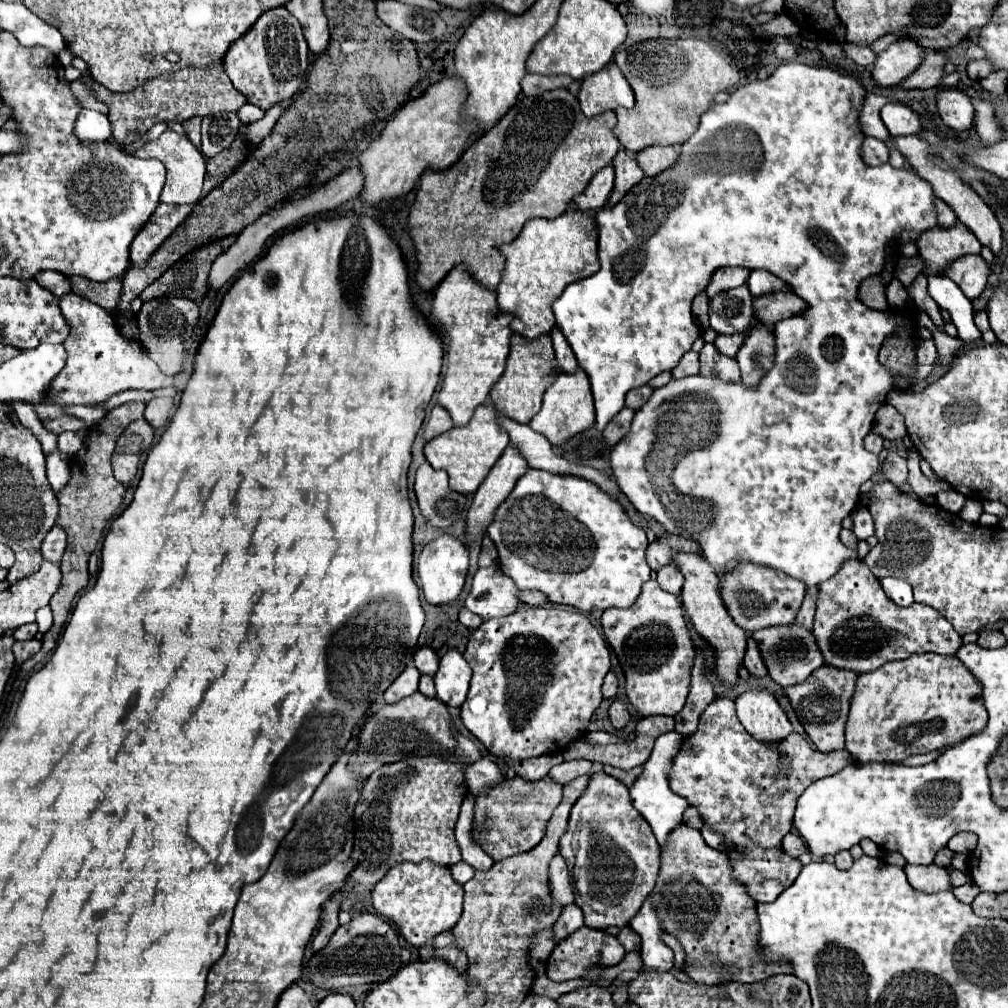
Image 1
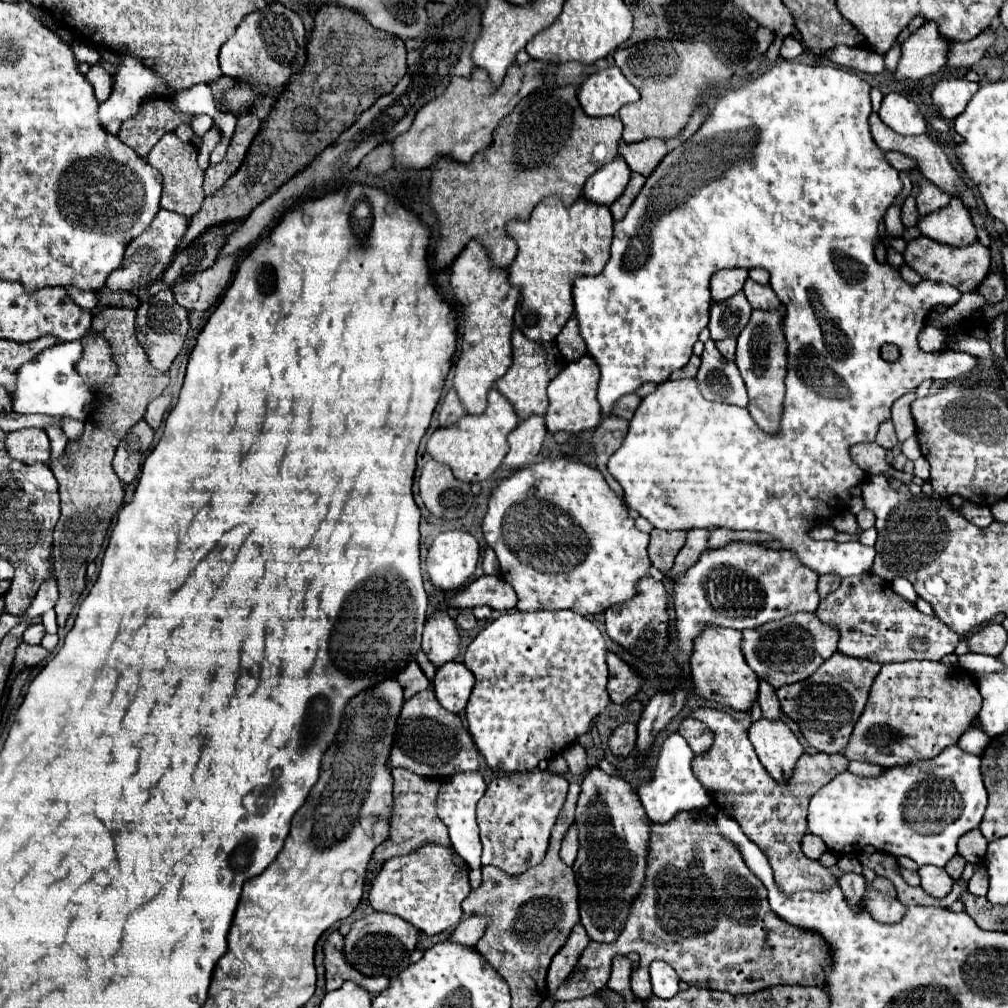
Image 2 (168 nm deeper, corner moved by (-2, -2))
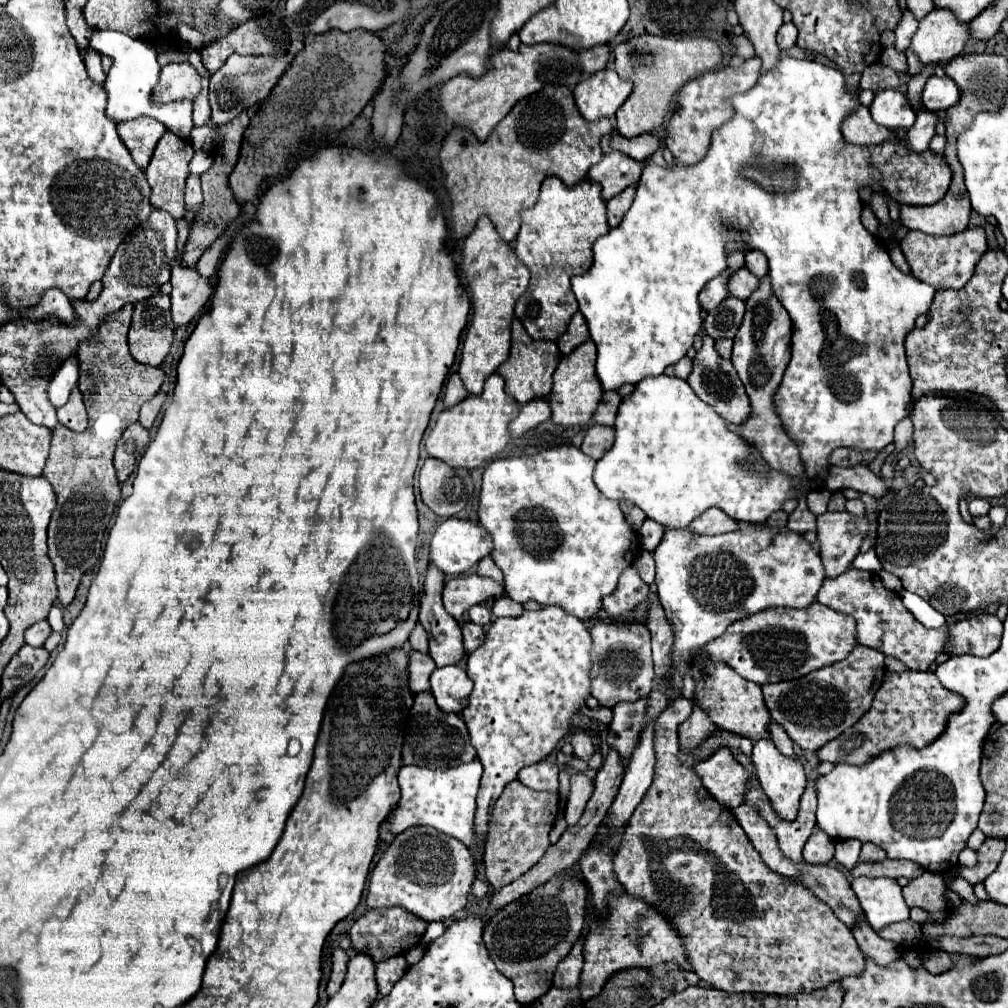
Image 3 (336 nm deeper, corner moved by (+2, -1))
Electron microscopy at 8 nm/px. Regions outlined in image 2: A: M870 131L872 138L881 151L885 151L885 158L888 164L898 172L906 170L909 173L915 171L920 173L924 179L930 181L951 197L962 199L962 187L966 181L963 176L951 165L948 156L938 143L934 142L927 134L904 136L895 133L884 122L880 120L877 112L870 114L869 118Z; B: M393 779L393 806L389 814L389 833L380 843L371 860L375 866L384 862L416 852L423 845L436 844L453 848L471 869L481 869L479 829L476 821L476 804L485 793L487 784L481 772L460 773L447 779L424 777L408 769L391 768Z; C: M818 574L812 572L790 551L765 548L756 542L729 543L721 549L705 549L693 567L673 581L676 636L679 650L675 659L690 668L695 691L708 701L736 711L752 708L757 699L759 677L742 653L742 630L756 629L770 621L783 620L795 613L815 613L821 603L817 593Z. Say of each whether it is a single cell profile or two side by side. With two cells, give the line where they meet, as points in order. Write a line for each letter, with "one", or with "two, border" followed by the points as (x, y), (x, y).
A: two, border (885, 151), (896, 150), (910, 157), (915, 162), (914, 170)
B: two, border (446, 779), (439, 787), (439, 793), (436, 797), (436, 813), (448, 831), (451, 847)
C: two, border (740, 631), (731, 627), (705, 625), (692, 641), (687, 666)

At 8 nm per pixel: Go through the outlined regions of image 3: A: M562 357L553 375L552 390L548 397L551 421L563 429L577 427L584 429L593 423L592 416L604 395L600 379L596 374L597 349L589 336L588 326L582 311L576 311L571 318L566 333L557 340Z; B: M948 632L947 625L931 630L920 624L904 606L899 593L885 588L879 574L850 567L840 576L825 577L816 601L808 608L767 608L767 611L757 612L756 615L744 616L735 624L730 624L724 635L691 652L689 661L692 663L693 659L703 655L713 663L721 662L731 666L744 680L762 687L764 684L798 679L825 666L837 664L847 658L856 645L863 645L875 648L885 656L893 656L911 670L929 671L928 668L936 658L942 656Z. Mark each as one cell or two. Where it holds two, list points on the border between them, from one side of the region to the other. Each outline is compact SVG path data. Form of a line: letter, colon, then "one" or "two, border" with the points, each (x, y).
A: two, border (590, 339), (586, 339), (562, 356)
B: two, border (816, 601), (840, 612), (848, 613), (855, 620), (857, 644)

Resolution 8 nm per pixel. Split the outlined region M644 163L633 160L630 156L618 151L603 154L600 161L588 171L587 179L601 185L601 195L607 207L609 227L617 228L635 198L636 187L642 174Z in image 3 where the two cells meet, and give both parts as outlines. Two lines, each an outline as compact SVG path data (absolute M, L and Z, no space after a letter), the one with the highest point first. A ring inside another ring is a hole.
M618 151L603 154L600 161L588 171L587 179L601 185L604 201L611 200L630 186L637 186L644 163L633 160Z
M630 186L611 200L605 201L609 227L617 228L635 198L636 187Z

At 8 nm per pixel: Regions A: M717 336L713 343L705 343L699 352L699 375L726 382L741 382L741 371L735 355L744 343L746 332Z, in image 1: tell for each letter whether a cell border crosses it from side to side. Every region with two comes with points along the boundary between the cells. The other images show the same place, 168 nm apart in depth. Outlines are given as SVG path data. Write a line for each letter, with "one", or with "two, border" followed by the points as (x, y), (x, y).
A: two, border (713, 342), (713, 345), (720, 352), (734, 358)

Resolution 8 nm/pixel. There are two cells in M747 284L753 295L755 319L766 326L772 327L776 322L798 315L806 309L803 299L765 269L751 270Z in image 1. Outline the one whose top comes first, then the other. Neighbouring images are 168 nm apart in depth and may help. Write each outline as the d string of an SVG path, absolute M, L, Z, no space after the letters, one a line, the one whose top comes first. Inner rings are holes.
M765 269L751 270L747 279L748 289L753 296L768 295L780 290L787 289L781 279L765 271Z
M789 289L752 297L756 321L772 327L776 322L805 311L806 303Z

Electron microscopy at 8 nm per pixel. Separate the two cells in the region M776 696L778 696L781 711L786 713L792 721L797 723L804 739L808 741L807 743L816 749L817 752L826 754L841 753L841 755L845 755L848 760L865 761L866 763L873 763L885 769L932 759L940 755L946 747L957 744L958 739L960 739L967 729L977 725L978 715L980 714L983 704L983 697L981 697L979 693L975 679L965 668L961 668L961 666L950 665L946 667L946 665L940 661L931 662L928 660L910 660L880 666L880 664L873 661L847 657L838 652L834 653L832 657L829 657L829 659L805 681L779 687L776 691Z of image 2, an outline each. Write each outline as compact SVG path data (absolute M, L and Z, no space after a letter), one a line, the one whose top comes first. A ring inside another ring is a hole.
M834 653L805 681L777 689L781 711L797 723L804 739L817 752L841 753L848 746L854 725L860 718L872 682L880 669L880 664L873 661Z
M928 660L881 665L872 682L866 705L854 725L848 746L842 750L841 755L845 755L848 760L865 761L885 769L932 759L940 755L946 747L957 744L967 729L977 725L982 704L983 697L979 693L975 679L961 666L946 667L940 661Z

